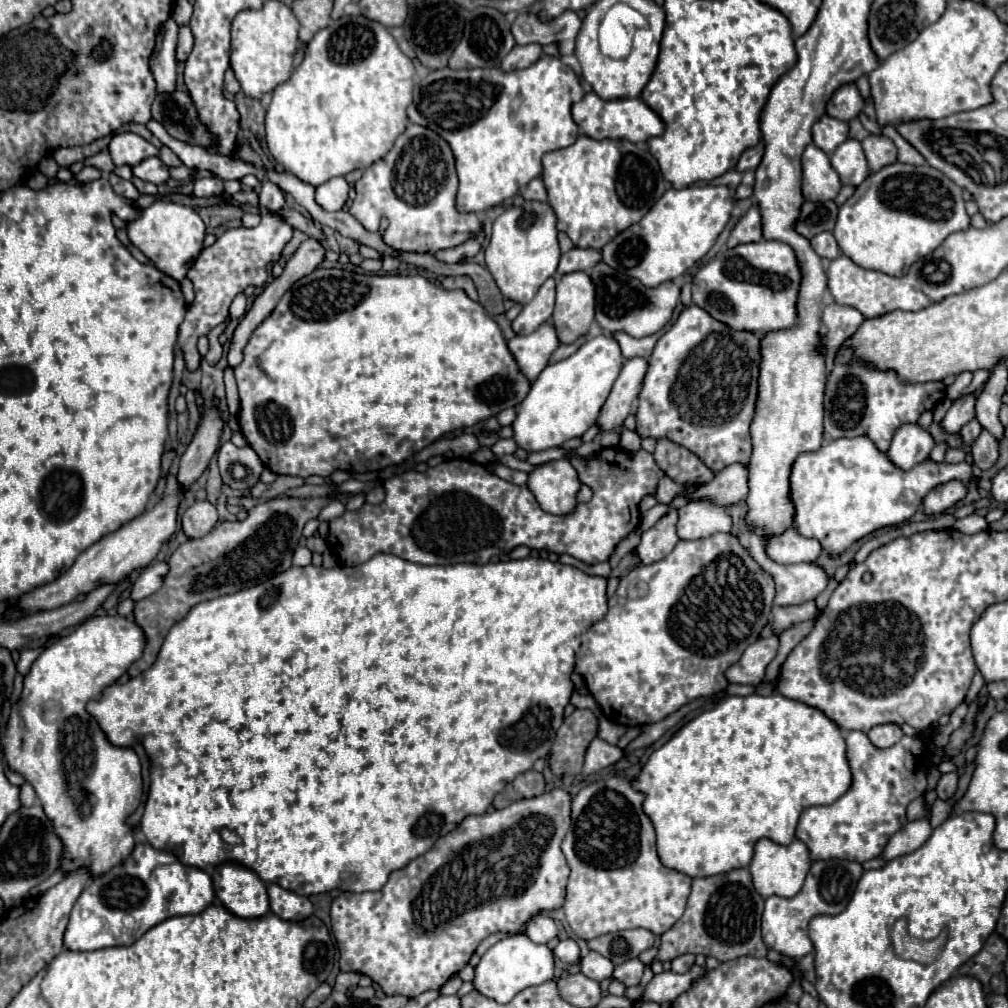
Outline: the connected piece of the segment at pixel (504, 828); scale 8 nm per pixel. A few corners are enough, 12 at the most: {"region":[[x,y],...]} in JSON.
{"region":[[565,790],[467,816],[339,894],[343,972],[439,990],[563,906]]}

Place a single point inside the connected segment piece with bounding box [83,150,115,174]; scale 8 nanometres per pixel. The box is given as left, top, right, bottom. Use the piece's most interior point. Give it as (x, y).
(103, 162)

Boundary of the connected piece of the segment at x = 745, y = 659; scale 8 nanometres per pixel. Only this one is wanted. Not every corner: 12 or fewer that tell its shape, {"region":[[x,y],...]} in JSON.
{"region":[[779,636],[759,638],[727,672],[733,684],[759,684],[779,650]]}

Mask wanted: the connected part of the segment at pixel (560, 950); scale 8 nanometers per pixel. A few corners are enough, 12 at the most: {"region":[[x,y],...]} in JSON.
{"region":[[561,940],[553,952],[561,962],[579,962],[579,946]]}

